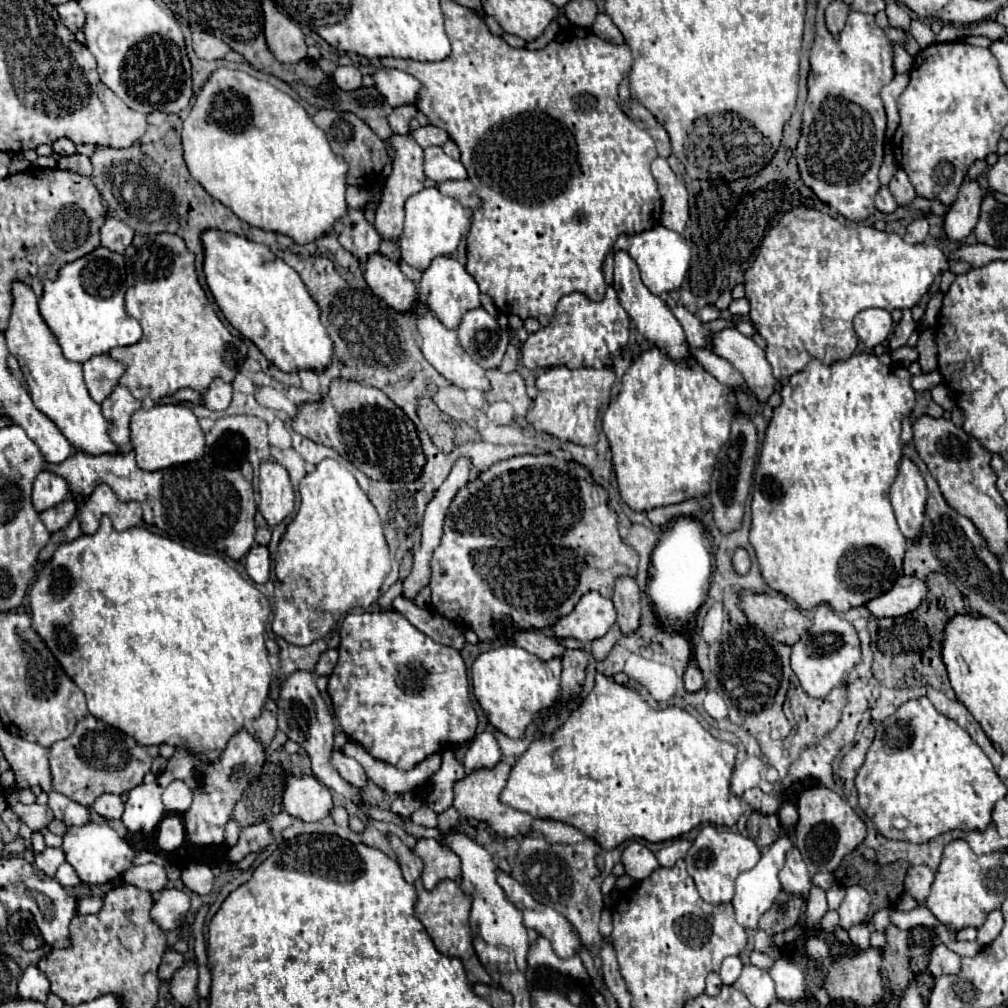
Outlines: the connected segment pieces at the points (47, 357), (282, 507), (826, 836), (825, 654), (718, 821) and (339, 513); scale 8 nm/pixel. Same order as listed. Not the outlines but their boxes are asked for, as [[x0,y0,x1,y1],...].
[[4,282,120,454],[260,462,295,528],[796,786,866,876],[792,604,860,696],[500,674,748,850],[272,460,390,646]]

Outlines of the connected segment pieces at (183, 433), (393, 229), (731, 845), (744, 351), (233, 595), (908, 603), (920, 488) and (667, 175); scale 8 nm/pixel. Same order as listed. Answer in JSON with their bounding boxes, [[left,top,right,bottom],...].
[[130,404,204,472],[374,136,424,240],[684,826,760,904],[708,328,774,402],[30,516,274,762],[864,576,926,618],[890,456,928,538],[652,158,688,234]]

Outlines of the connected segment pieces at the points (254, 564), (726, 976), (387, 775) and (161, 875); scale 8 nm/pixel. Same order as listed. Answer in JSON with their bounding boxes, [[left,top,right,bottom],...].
[[246,544,270,584],[720,956,742,984],[342,740,442,794],[122,863,166,892]]

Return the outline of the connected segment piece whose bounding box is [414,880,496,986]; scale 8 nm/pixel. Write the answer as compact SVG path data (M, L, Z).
M418 880L416 884L416 892L418 892L418 902L416 902L416 912L414 916L424 924L426 932L430 934L436 950L448 958L460 958L466 974L468 974L468 982L470 984L488 984L488 986L496 986L496 982L490 978L490 974L484 970L484 966L480 964L474 946L472 946L472 928L470 928L470 908L472 908L472 900L468 894L464 894L456 882L452 880L442 880L434 890L426 890L422 886L422 882Z

